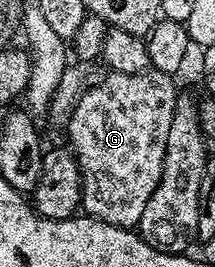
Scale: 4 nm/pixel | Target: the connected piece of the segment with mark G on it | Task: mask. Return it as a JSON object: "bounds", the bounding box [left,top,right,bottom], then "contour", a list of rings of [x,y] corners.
{"bounds":[66,68,176,227],"contour":[[[150,68],[140,74],[104,73],[99,83],[88,85],[75,107],[71,117],[66,119],[69,149],[79,165],[79,175],[83,181],[81,210],[88,218],[108,222],[111,226],[138,227],[141,212],[149,204],[149,196],[157,188],[163,171],[165,140],[169,140],[169,124],[173,124],[175,111],[176,79],[170,74]]]}

